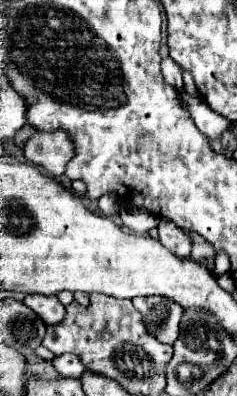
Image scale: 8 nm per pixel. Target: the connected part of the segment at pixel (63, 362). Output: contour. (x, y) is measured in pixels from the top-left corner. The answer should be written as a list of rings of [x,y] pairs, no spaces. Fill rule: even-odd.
[[[58,355],[52,363],[62,377],[80,377],[84,373],[84,365],[76,355]]]

